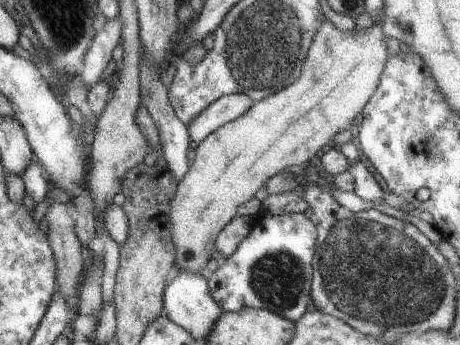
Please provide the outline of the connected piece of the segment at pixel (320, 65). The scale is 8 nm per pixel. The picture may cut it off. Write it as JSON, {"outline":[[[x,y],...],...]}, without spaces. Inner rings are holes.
{"outline":[[[325,19],[315,30],[299,76],[290,85],[254,101],[243,114],[213,129],[199,141],[194,148],[194,158],[189,162],[187,172],[176,183],[173,198],[169,202],[171,244],[175,246],[173,269],[205,273],[205,264],[214,248],[215,237],[221,227],[235,216],[237,207],[252,198],[265,181],[282,168],[305,164],[323,144],[331,144],[337,132],[352,129],[353,118],[365,106],[377,86],[387,55],[381,24],[373,23],[365,30],[351,32],[340,31]]]}

